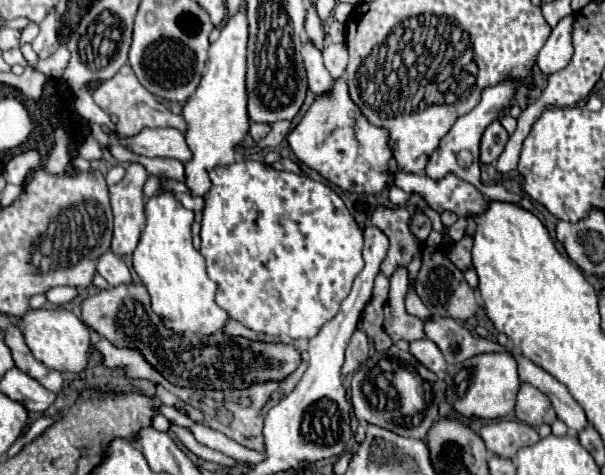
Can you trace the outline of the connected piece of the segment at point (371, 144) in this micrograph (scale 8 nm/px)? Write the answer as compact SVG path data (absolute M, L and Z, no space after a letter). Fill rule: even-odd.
M343 78L335 80L331 96L315 98L315 102L311 104L311 108L303 116L303 120L287 136L287 140L289 140L291 150L295 152L295 156L303 164L307 164L309 168L317 170L323 178L327 178L329 182L333 182L335 186L339 186L341 190L347 190L347 192L355 192L355 194L379 194L383 188L389 186L391 172L397 170L395 166L391 166L391 158L393 156L391 156L391 150L389 150L389 144L387 144L387 140L389 140L387 130L367 124L367 118L359 112L359 108L355 108L353 100L349 98L347 82Z

